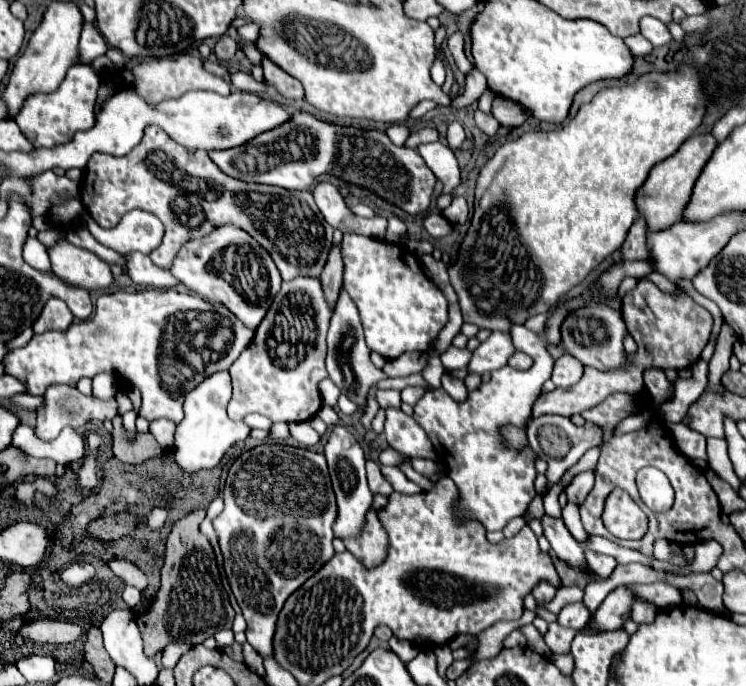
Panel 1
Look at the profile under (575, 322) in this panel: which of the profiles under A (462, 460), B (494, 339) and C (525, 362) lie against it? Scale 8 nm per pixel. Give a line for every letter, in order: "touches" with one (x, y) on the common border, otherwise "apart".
A: touches (572, 311)
B: apart
C: apart

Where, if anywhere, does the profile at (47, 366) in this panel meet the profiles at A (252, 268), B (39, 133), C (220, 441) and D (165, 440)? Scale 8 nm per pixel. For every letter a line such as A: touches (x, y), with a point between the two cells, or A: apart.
A: touches (233, 314)
B: apart
C: touches (195, 388)
D: touches (166, 418)

